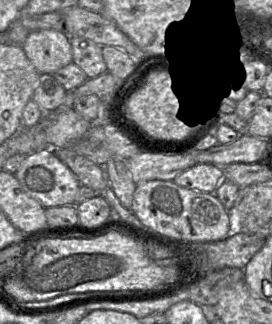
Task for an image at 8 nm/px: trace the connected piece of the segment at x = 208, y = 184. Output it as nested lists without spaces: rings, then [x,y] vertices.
[[[196,164],[173,180],[178,186],[206,193],[214,193],[224,178],[223,168],[214,164]]]

